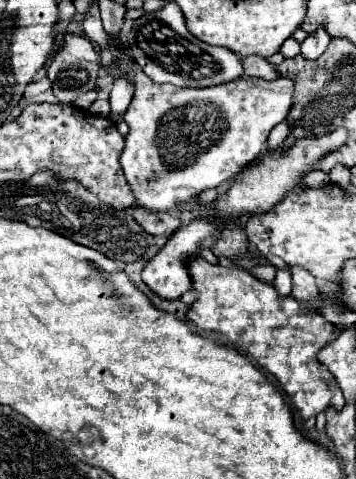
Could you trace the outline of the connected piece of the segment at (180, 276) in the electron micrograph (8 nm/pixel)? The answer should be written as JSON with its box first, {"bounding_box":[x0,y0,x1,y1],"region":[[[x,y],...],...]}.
{"bounding_box":[143,219,221,301],"region":[[[199,219],[199,221],[191,221],[187,223],[183,229],[175,231],[169,241],[165,243],[165,247],[151,259],[147,261],[145,269],[143,269],[143,283],[161,299],[173,301],[179,299],[185,291],[191,289],[191,277],[187,273],[187,257],[195,257],[199,247],[211,247],[221,235],[221,229],[217,227],[215,219]]]}

